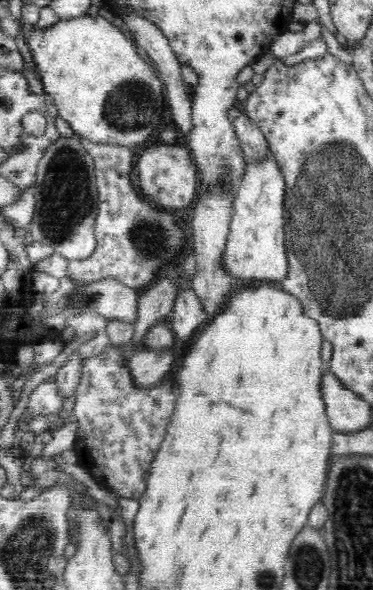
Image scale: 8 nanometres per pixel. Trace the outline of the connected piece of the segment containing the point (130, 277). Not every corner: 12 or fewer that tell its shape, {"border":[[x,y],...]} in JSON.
{"border":[[80,138],[95,164],[95,249],[73,283],[148,289],[190,247],[182,211],[134,184],[134,152]]}

